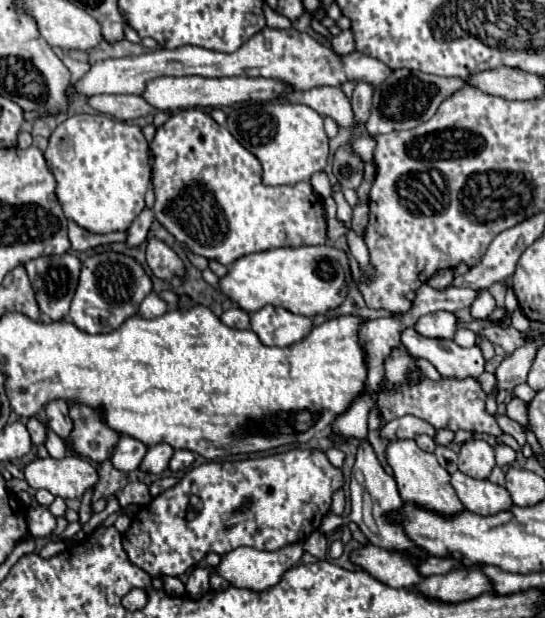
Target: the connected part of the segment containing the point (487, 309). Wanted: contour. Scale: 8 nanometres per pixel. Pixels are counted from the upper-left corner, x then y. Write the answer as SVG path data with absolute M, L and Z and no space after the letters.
M479 290L477 298L471 304L471 316L473 318L487 318L495 310L495 300L489 294L489 290Z

